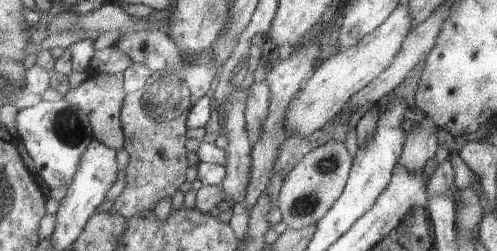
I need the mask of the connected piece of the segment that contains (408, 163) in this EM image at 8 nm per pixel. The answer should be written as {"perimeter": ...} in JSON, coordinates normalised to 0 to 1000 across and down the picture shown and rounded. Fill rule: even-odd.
{"perimeter":[[[857,462],[845,490],[833,494],[837,506],[819,538],[815,586],[803,629],[803,653],[831,693],[847,685],[859,641],[871,633],[883,594],[883,514],[877,490]]]}

